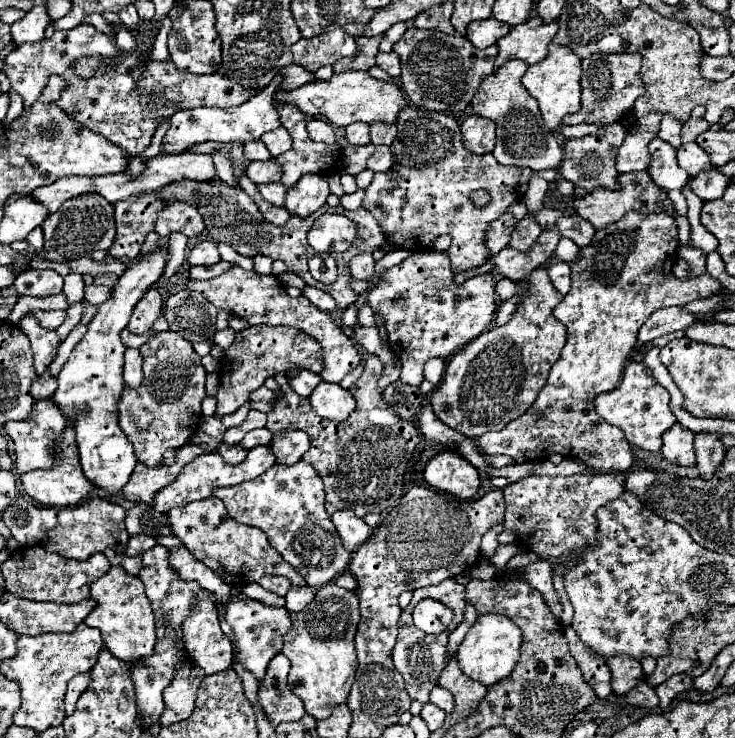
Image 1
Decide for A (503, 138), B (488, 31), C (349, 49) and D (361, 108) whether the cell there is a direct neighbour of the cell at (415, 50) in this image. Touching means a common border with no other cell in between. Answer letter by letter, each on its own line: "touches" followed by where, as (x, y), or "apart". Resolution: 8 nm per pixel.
A: touches (480, 84)
B: touches (476, 46)
C: apart
D: touches (404, 92)

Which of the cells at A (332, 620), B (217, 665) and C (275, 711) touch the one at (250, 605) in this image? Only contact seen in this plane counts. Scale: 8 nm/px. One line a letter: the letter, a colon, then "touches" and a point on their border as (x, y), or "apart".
A: touches (286, 632)
B: touches (232, 650)
C: touches (267, 666)

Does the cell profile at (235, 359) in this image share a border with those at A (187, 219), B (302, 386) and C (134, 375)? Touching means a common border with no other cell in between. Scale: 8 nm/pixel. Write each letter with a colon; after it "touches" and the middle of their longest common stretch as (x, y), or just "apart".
A: apart
B: touches (310, 370)
C: apart

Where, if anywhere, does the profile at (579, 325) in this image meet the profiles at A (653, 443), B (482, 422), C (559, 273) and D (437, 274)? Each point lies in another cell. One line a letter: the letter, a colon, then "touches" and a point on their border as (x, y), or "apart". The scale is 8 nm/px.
A: touches (607, 421)
B: touches (547, 375)
C: touches (570, 279)
D: apart

